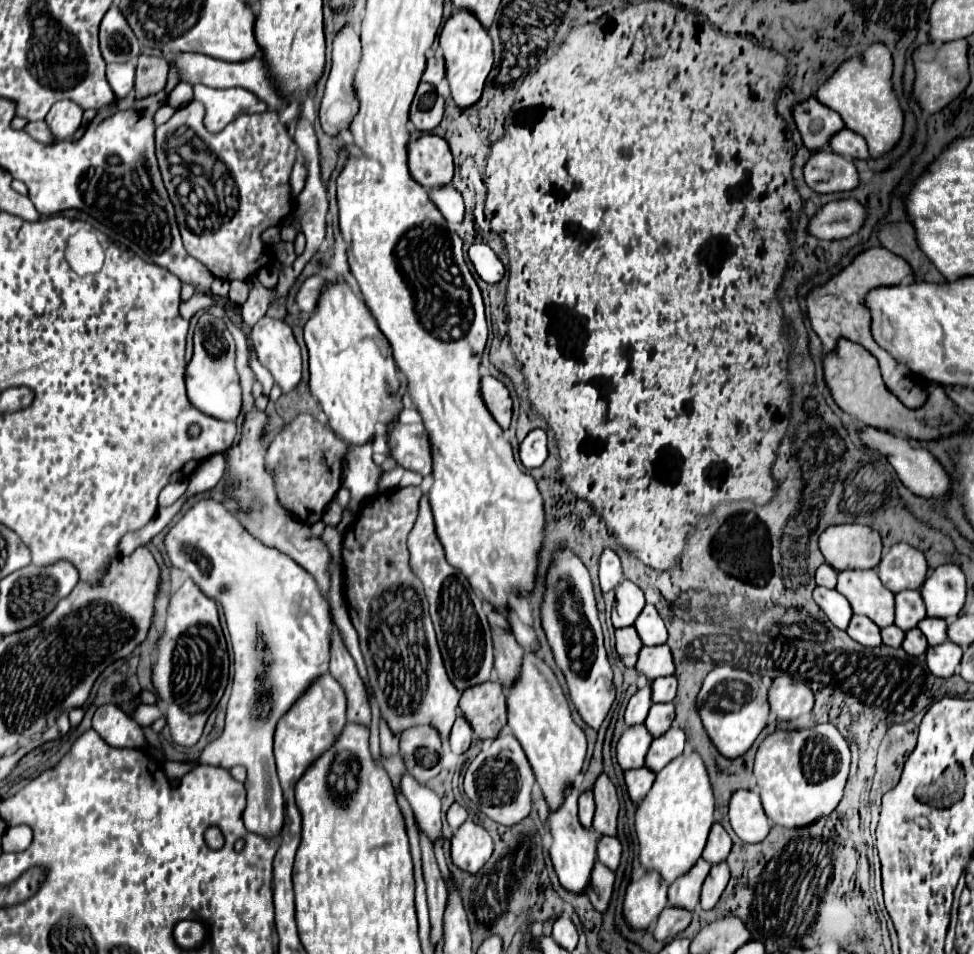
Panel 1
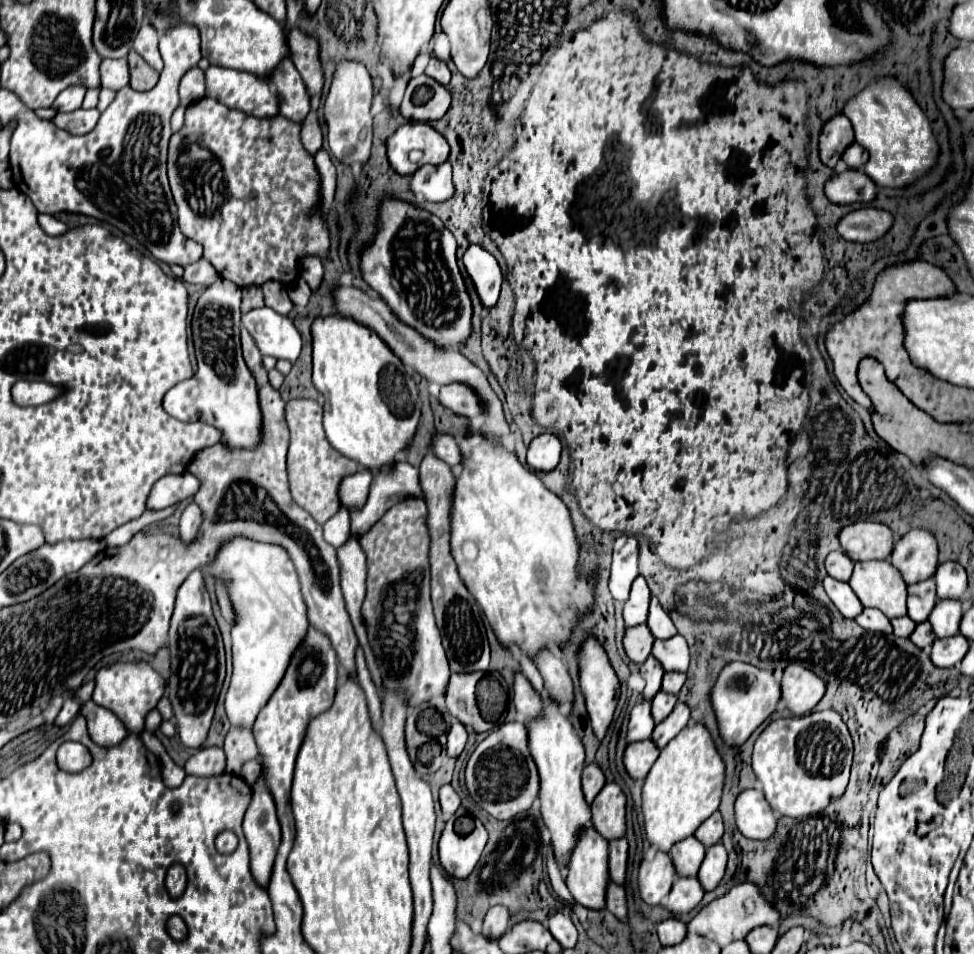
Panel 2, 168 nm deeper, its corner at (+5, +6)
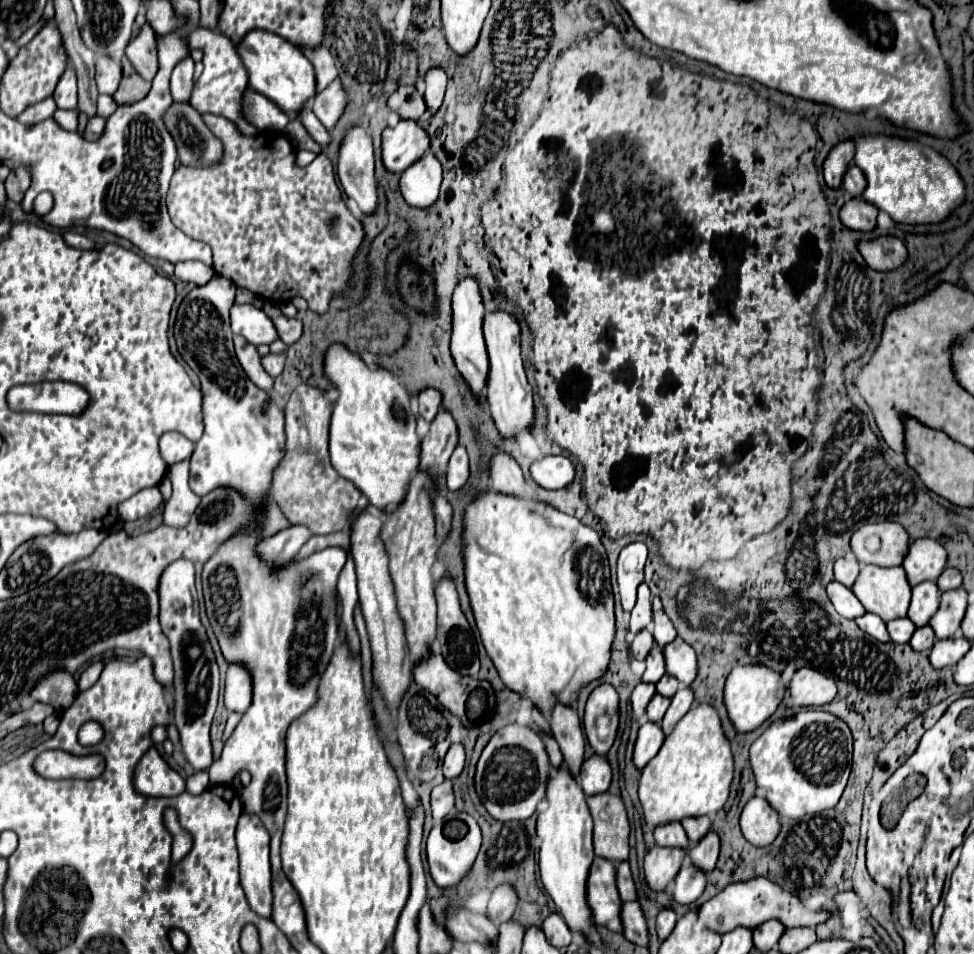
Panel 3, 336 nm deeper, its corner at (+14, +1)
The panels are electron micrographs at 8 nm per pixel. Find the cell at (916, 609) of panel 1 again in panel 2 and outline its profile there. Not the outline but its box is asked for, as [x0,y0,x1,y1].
[908,578,936,624]

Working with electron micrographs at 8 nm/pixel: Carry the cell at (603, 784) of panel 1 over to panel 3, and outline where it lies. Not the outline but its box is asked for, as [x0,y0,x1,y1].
[587,793,629,861]

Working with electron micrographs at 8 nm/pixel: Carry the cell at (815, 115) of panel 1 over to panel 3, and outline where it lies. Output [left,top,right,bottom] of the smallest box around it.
[823,139,855,189]

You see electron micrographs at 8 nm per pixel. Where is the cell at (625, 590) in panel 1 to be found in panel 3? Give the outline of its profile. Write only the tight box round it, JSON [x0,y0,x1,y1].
[629,583,651,633]

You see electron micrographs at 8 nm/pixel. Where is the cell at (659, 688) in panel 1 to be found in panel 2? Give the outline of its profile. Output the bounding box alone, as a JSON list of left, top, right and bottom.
[662,672,686,694]

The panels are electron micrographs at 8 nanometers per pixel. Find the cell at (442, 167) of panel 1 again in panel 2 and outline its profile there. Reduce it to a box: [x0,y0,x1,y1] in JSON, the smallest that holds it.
[386,122,450,176]

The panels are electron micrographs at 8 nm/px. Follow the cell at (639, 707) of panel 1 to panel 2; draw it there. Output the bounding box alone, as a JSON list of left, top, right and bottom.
[640,656,664,700]

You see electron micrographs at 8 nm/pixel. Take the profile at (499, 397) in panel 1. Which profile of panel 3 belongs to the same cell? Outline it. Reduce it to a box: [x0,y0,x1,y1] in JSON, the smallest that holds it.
[417,389,443,423]

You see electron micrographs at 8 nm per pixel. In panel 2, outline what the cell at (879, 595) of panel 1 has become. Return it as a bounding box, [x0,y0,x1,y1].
[850,560,906,618]

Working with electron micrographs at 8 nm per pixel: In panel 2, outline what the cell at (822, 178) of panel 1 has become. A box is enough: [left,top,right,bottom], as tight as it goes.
[826,170,876,204]

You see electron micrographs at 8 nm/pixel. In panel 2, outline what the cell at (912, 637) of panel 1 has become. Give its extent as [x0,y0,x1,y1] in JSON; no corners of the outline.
[910,622,934,648]

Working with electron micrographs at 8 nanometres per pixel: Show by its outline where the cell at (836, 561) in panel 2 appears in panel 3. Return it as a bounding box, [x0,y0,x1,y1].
[833,557,859,587]

